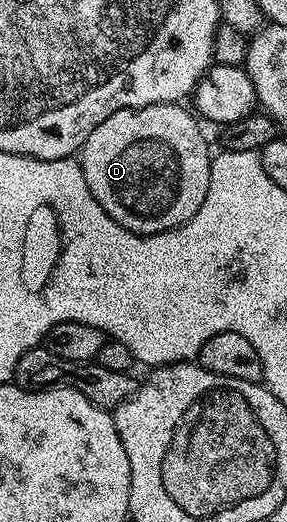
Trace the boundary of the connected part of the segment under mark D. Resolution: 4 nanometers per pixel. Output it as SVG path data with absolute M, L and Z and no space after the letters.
M179 103L121 109L105 117L105 121L101 121L83 142L81 162L85 181L101 209L125 229L136 231L138 235L171 231L201 209L201 201L205 201L205 193L209 193L213 151L207 148L207 139L199 128L200 120L188 111Z

